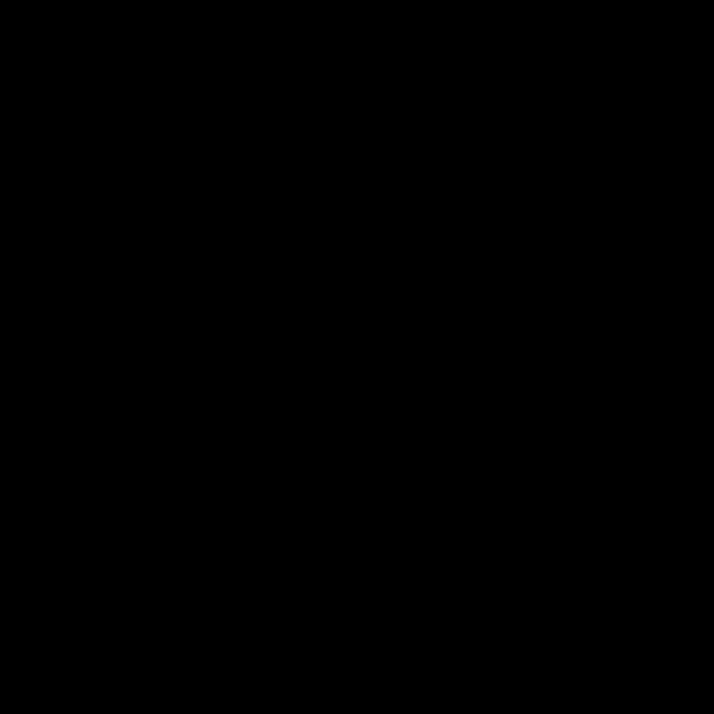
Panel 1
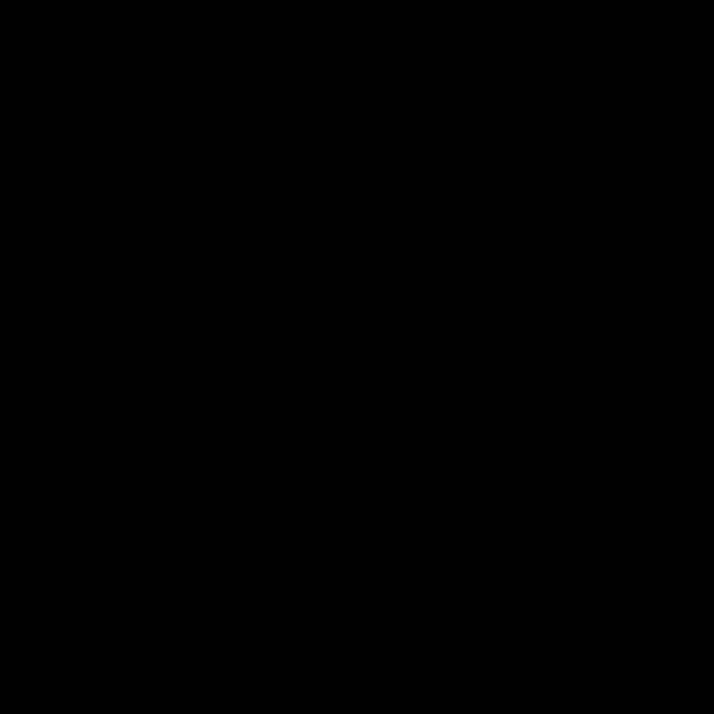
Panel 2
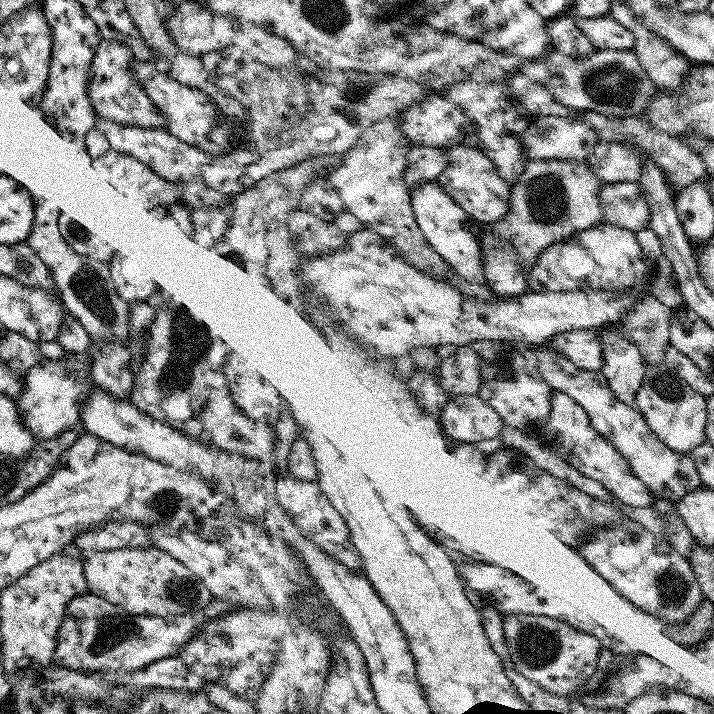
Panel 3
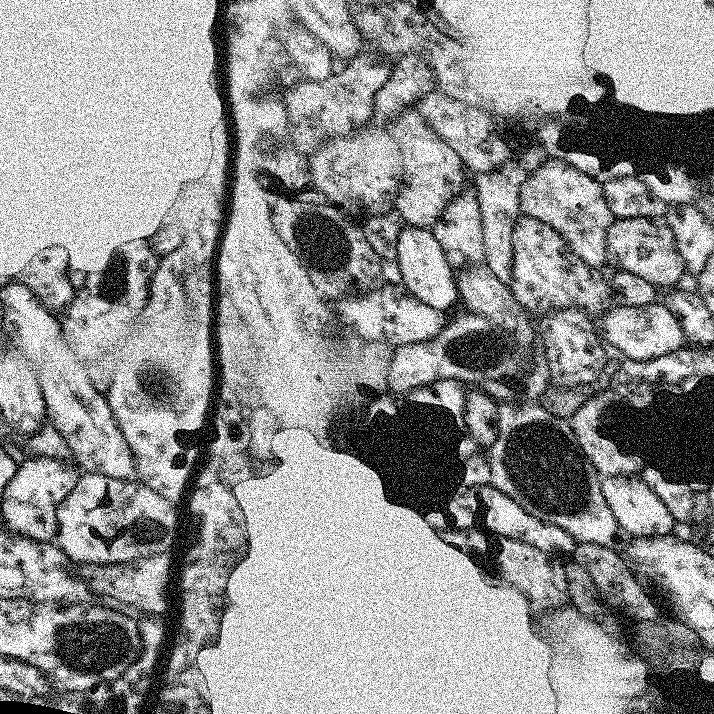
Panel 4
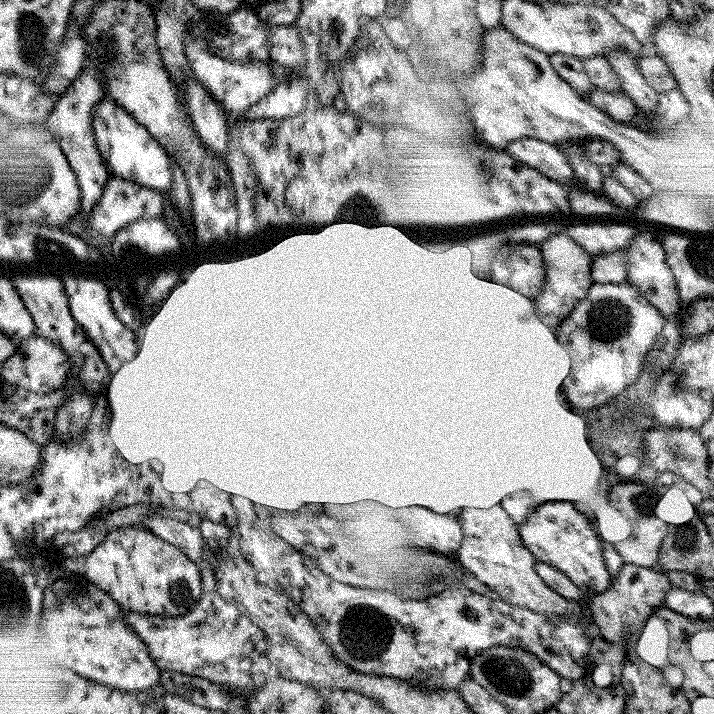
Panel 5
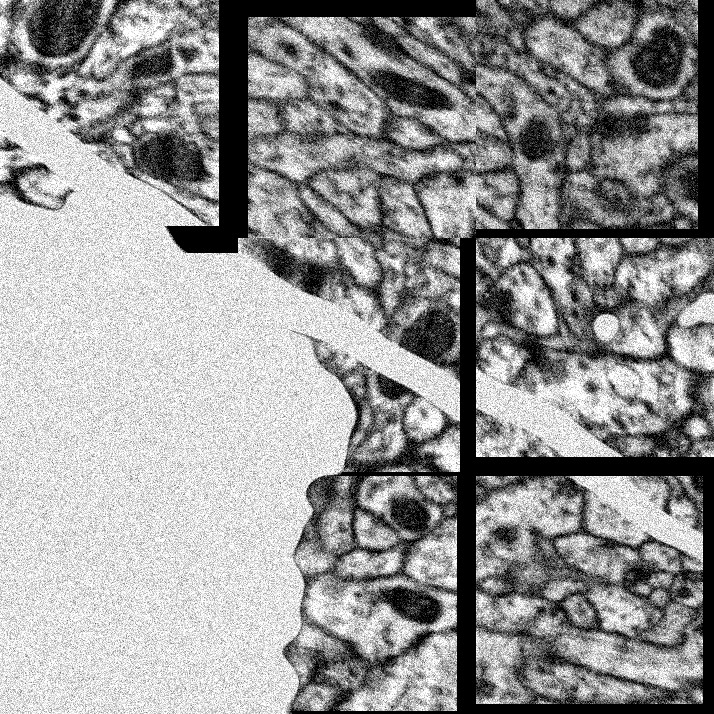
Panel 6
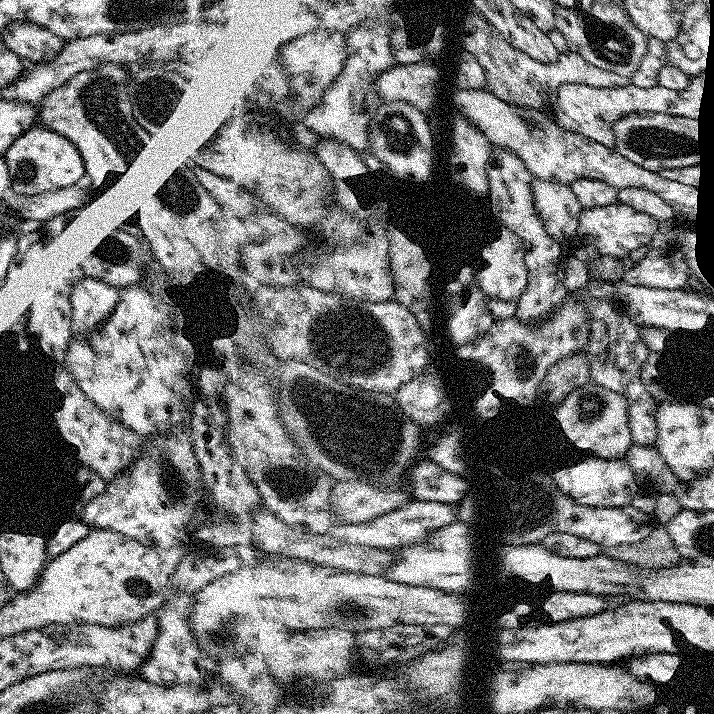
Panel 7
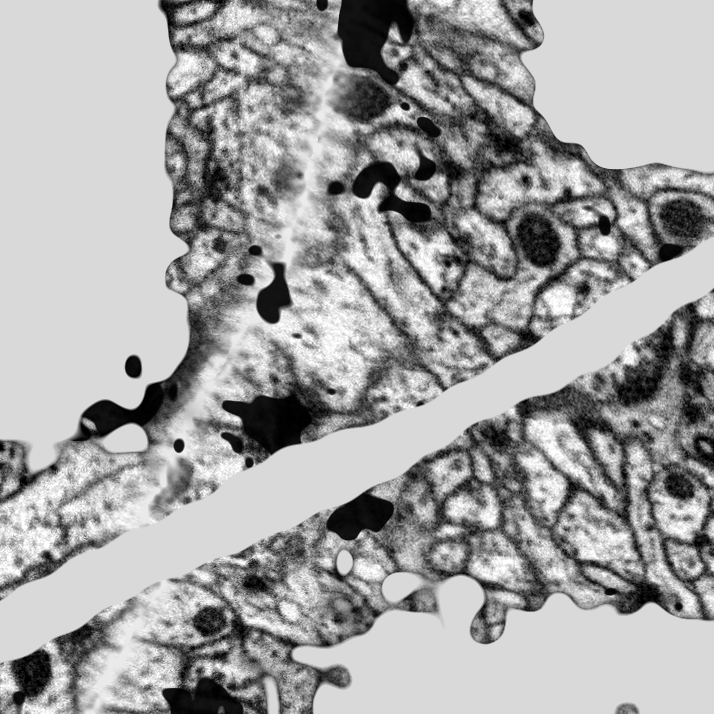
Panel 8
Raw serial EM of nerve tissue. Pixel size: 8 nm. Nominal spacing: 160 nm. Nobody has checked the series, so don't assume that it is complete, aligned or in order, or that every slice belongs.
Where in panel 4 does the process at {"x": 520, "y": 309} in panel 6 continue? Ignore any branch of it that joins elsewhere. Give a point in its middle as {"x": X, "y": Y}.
{"x": 550, "y": 276}

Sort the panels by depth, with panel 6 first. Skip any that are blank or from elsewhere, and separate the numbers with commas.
6, 7, 4, 3, 8, 5

